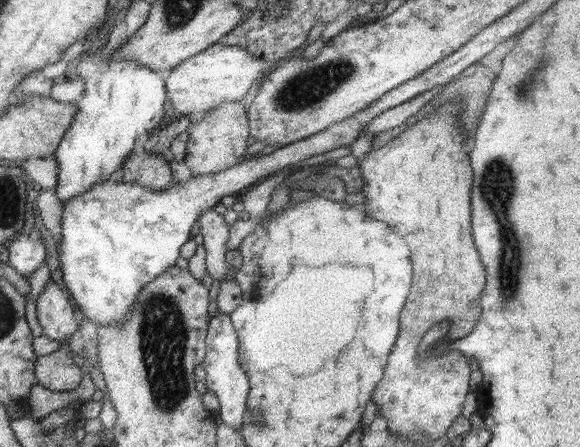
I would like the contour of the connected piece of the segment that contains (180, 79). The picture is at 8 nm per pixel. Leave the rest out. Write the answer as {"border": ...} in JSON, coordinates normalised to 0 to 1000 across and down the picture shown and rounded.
{"border":[[[374,94],[283,168],[288,221],[302,248],[321,260],[334,248],[357,251],[384,228],[417,226],[436,186],[445,181],[445,172],[455,177],[469,145],[433,123],[426,110]]]}

